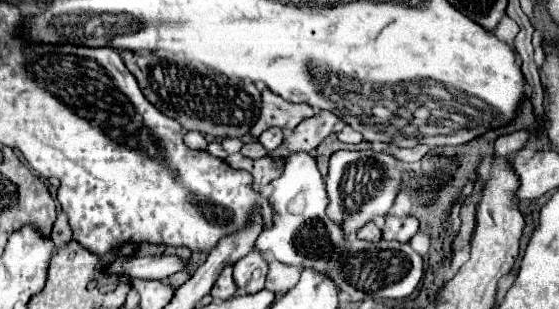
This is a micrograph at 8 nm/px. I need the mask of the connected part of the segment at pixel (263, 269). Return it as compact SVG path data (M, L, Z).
M251 251L243 259L233 265L233 279L241 293L257 293L265 287L269 263L263 259L261 253Z

